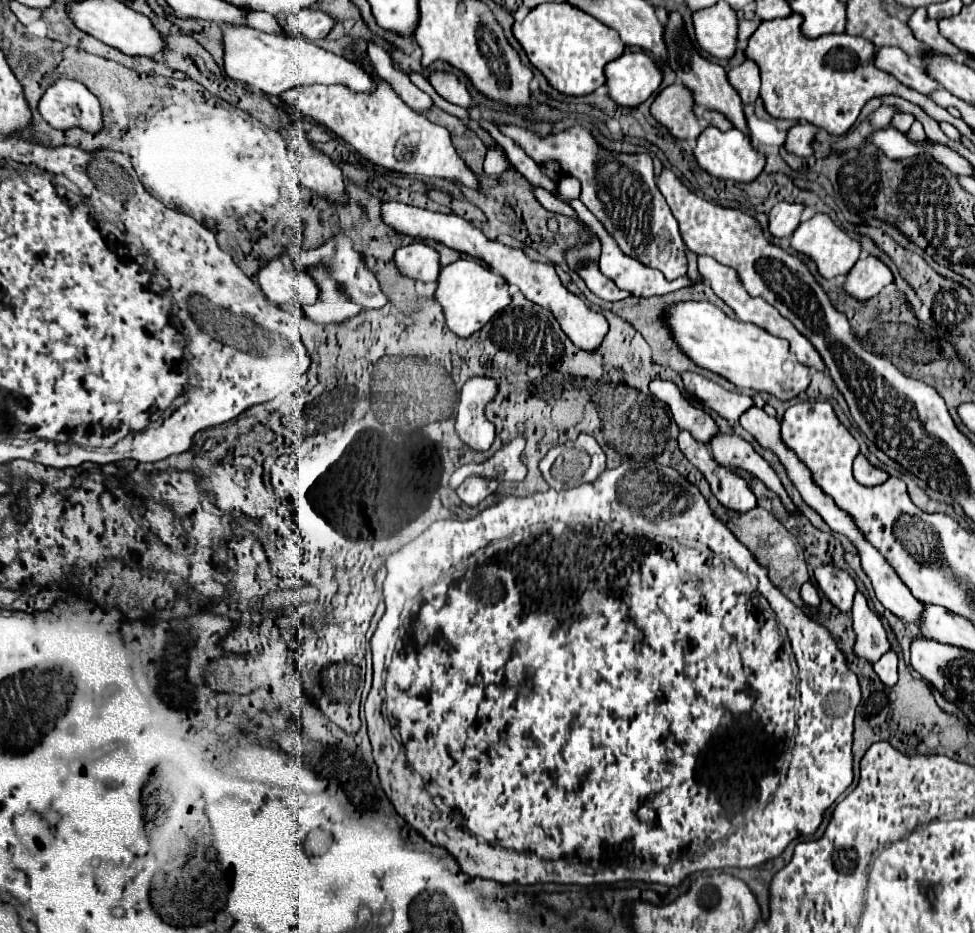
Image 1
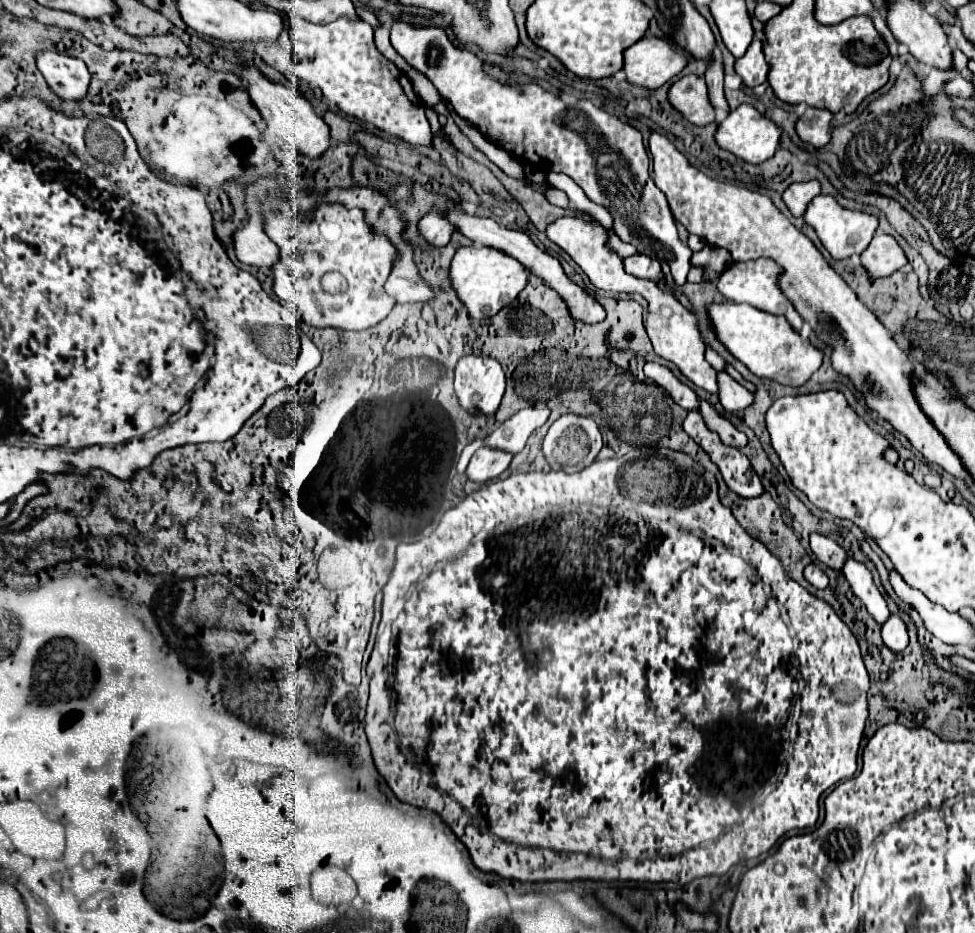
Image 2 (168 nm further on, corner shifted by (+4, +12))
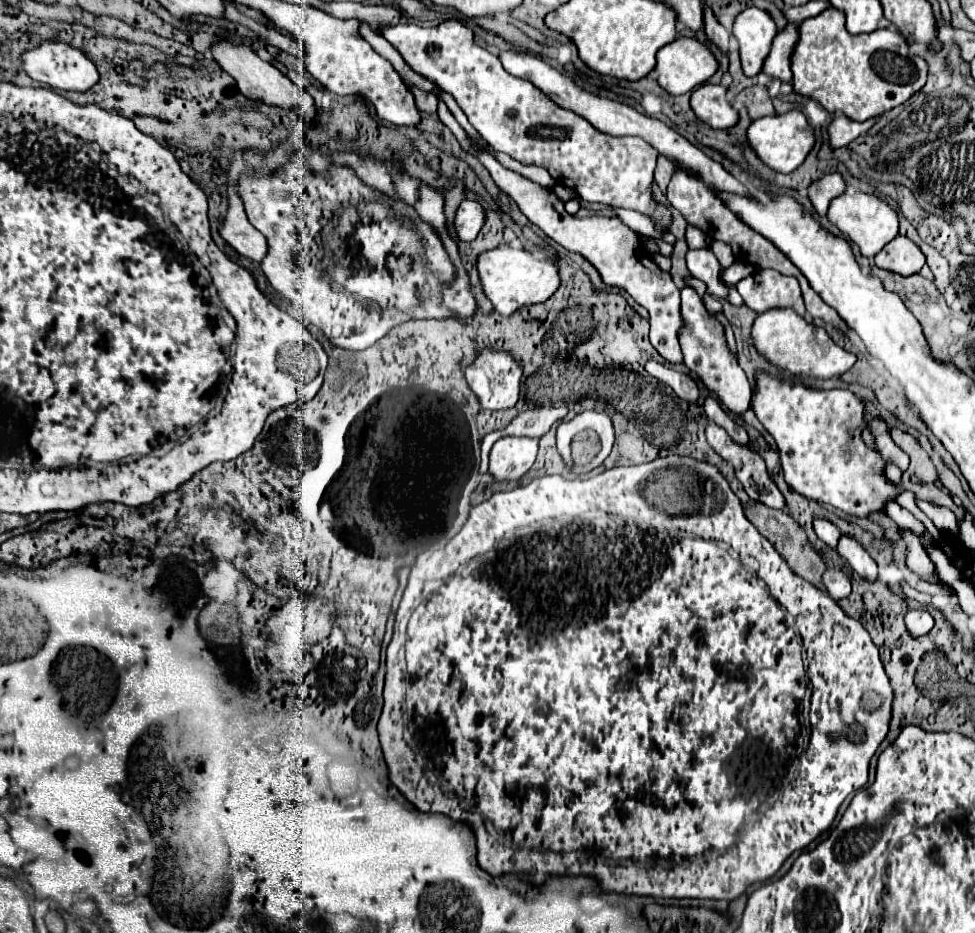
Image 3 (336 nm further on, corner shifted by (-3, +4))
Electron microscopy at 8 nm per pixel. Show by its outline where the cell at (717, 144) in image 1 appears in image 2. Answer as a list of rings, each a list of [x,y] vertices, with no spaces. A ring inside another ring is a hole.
[[[741,104],[737,110],[729,112],[721,122],[717,122],[717,130],[713,138],[719,148],[735,154],[737,158],[749,164],[761,164],[775,154],[779,146],[779,136],[781,136],[781,130],[775,122],[761,116],[751,104]]]

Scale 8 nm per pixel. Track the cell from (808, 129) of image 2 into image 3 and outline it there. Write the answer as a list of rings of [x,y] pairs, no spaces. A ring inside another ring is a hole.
[[[840,116],[840,118],[834,118],[830,128],[828,128],[828,134],[830,134],[830,144],[832,148],[842,148],[846,146],[848,142],[856,140],[858,136],[866,134],[878,120],[868,120],[868,122],[854,122],[850,120],[848,116]]]

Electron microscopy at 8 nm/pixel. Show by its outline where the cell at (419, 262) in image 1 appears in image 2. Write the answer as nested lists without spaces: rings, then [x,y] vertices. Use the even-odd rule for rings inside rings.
[[[429,212],[425,214],[419,224],[417,224],[417,230],[419,234],[423,236],[423,240],[433,246],[433,248],[443,248],[447,246],[451,234],[453,234],[453,228],[451,224],[441,216],[441,214],[435,214],[435,212]]]

